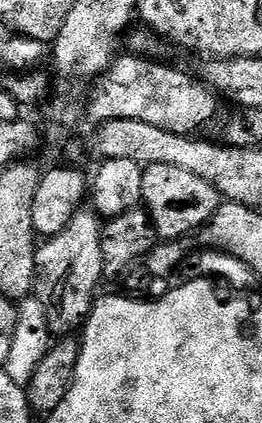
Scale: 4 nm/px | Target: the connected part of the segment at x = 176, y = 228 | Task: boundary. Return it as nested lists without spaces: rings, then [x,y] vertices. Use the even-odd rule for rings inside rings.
[[[152,164],[144,167],[141,201],[151,216],[157,237],[161,241],[176,242],[178,238],[195,233],[208,223],[224,199],[212,185],[192,172],[173,165]]]

